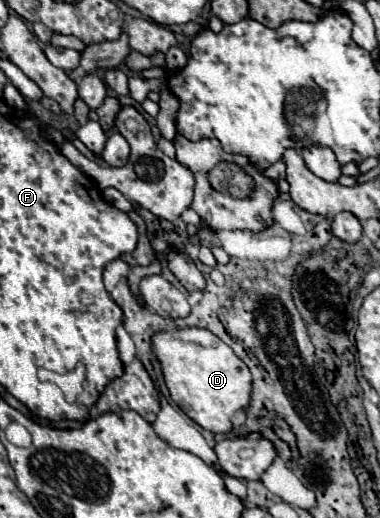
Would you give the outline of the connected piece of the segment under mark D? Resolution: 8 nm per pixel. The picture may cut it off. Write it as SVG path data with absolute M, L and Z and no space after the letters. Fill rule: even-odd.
M205 328L155 332L151 336L151 348L161 364L173 402L201 428L211 432L229 432L231 414L245 408L251 396L251 372L235 352Z

